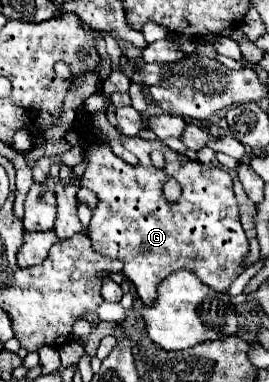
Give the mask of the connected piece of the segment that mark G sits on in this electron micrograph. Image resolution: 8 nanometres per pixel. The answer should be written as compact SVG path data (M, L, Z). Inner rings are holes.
M121 136L121 142L127 150L131 150L139 164L131 166L123 162L119 156L111 152L109 144L99 144L89 154L87 170L81 178L81 186L93 190L97 194L97 213L93 213L89 223L87 236L91 238L91 246L95 252L109 256L109 258L121 258L125 262L123 274L135 284L135 290L143 304L153 304L157 296L157 286L161 280L165 280L169 274L177 270L191 270L195 276L211 286L217 292L227 292L231 282L245 270L243 258L247 256L249 242L245 238L245 232L239 222L239 210L237 200L233 194L233 180L223 168L211 168L201 162L189 160L185 154L177 154L171 148L167 148L163 142L153 140L141 140L141 138L129 138ZM161 150L165 158L165 166L159 170L151 162L151 152ZM169 178L175 178L181 184L181 196L175 202L169 202L163 196L163 186Z

